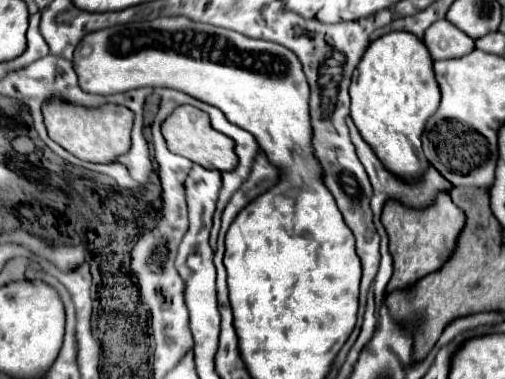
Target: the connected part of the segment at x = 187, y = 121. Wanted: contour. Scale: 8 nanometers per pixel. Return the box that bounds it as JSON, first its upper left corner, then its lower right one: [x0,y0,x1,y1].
[162,106,238,172]

